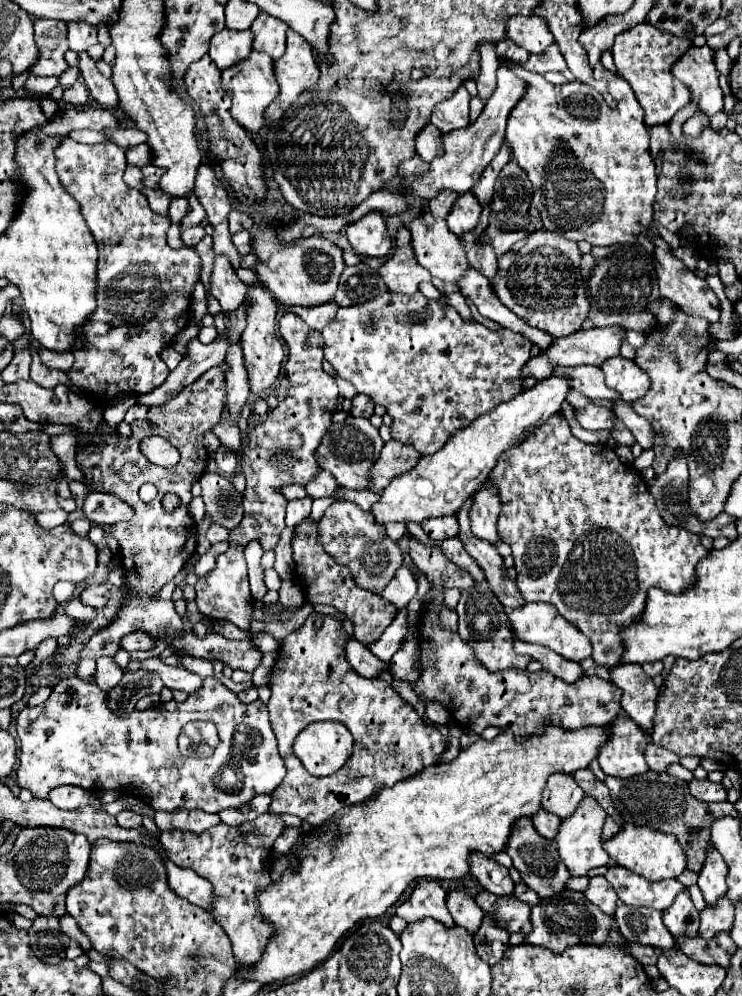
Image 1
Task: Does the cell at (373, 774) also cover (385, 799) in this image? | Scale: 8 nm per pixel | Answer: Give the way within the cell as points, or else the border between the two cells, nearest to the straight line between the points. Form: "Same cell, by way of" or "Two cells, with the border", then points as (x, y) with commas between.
Two cells, with the border (345, 807), (361, 804), (374, 797), (382, 788), (392, 787), (395, 783), (410, 779), (414, 774), (417, 774)

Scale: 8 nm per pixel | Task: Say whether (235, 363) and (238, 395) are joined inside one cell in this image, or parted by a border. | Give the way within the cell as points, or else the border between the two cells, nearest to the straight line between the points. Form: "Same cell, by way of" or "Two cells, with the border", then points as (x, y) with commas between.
Same cell, by way of (237, 379)

